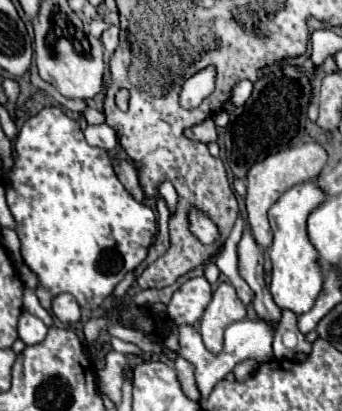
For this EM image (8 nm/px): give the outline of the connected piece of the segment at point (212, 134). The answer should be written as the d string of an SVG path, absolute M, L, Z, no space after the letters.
M208 118L206 122L186 130L186 136L192 138L192 140L198 140L198 142L204 142L204 144L210 144L210 142L216 142L218 136L216 136L216 124L212 118Z

